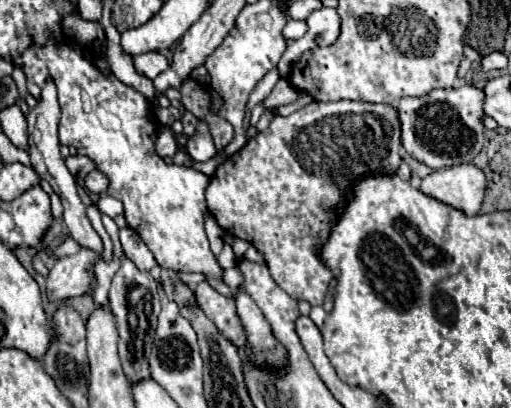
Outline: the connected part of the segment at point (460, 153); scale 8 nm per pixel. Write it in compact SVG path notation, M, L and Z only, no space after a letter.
M461 86L451 90L431 90L421 98L401 98L397 104L403 132L405 150L421 164L427 164L433 170L445 166L465 164L475 158L483 148L483 90L477 86Z

